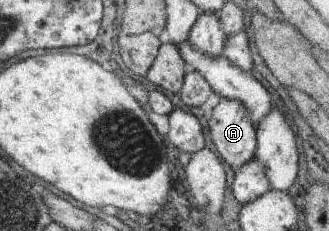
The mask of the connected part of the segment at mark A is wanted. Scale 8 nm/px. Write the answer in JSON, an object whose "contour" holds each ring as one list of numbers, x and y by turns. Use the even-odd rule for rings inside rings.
{"contour":[[221,98,208,121,209,137,224,163,239,169,256,155,256,128,250,111,235,98]]}

